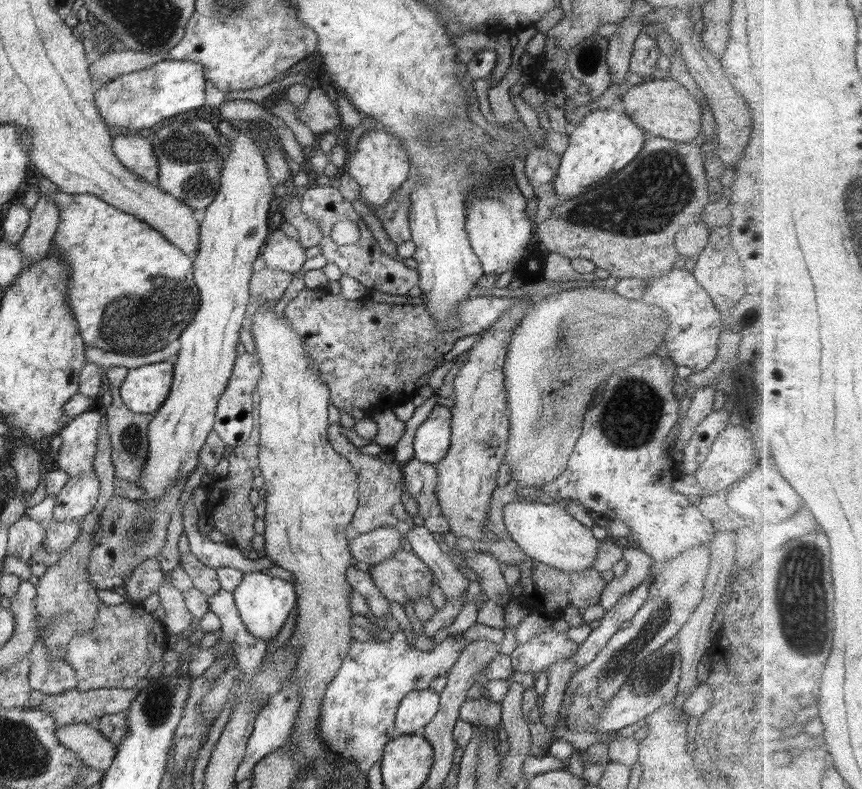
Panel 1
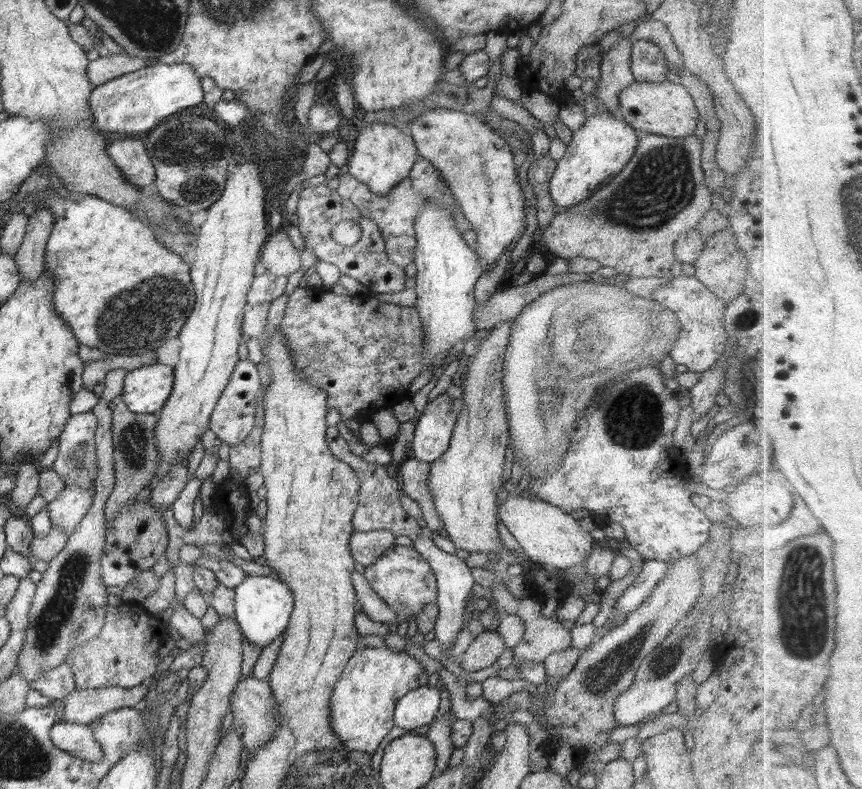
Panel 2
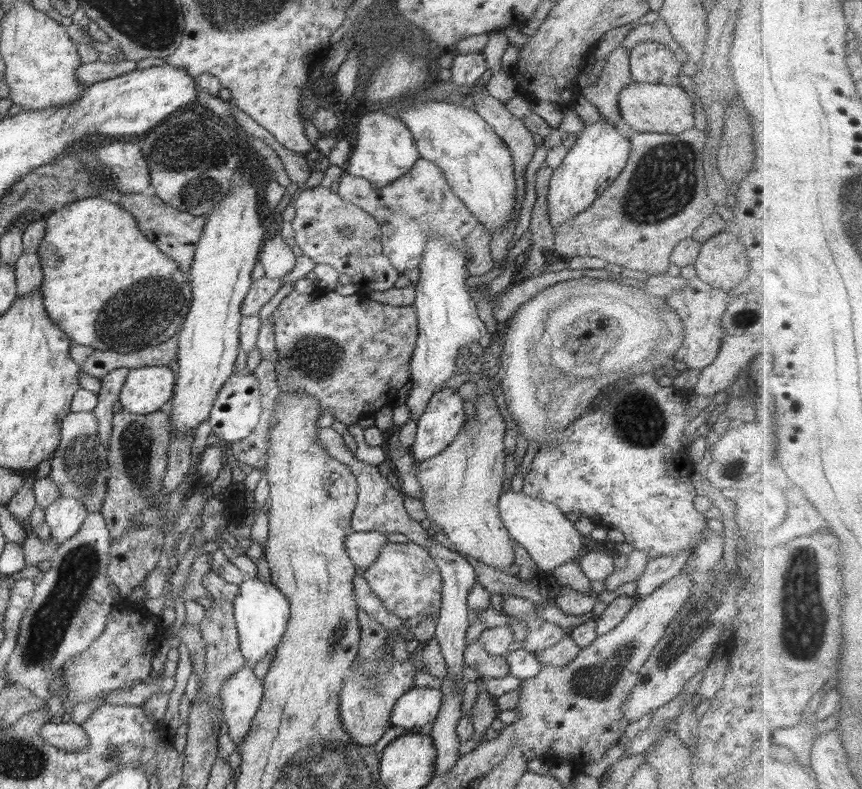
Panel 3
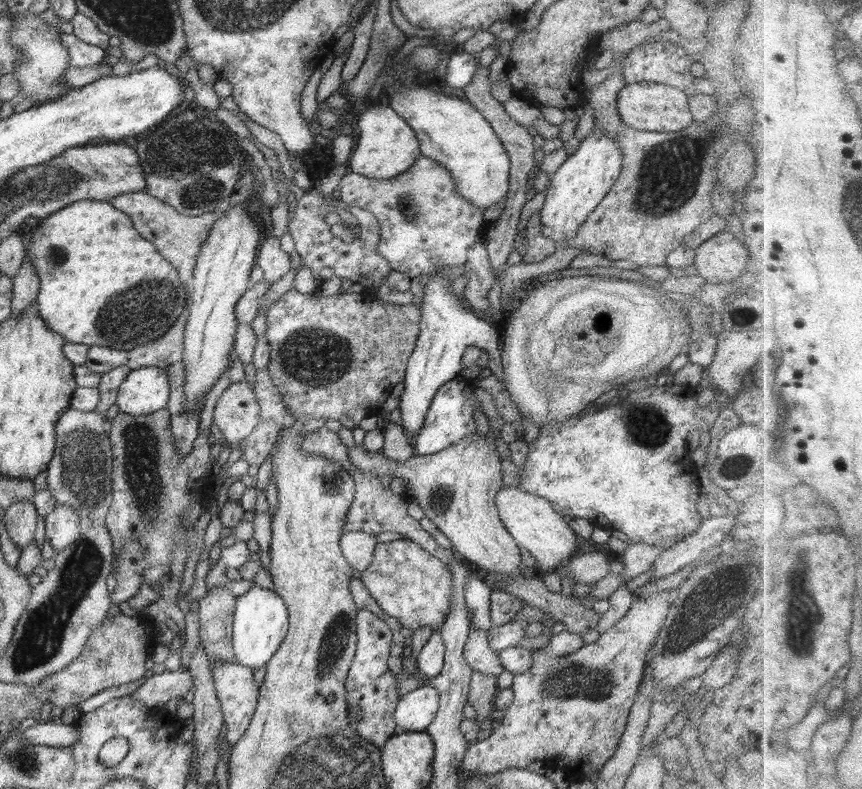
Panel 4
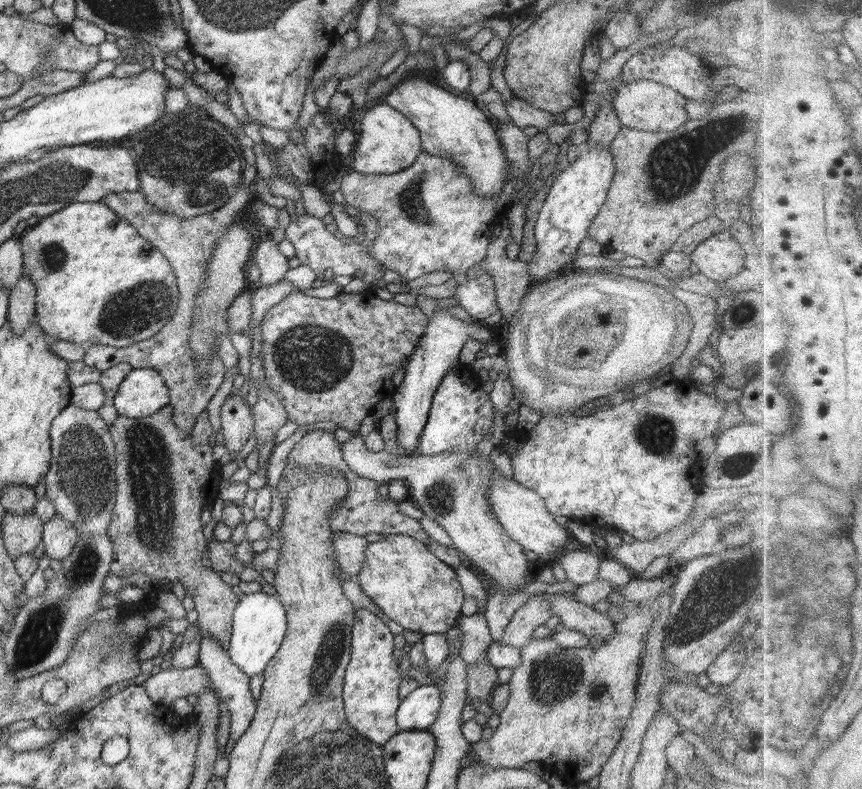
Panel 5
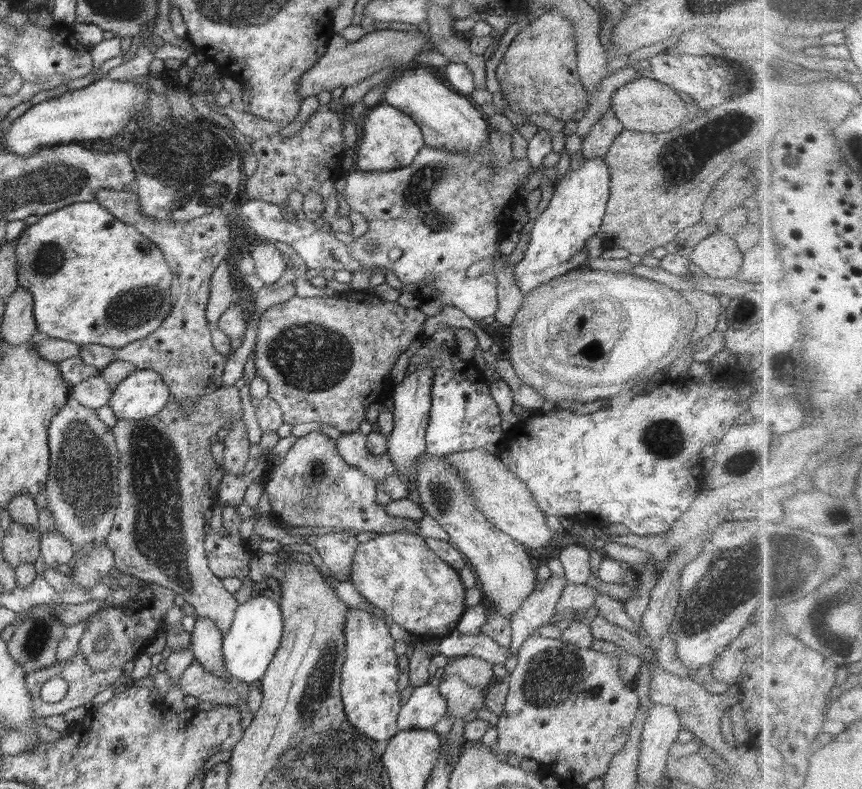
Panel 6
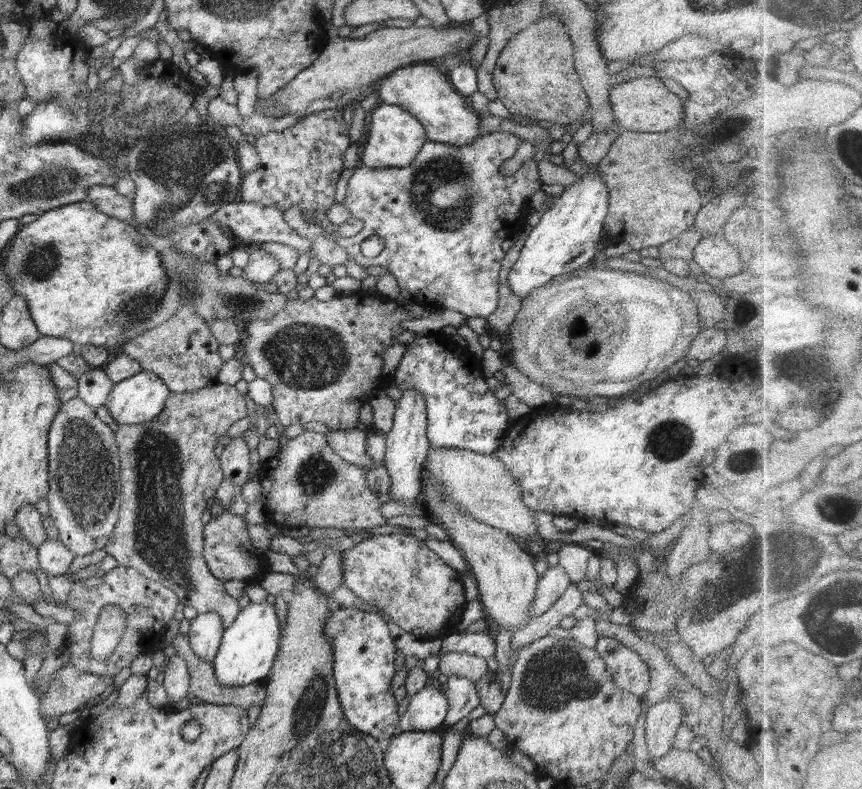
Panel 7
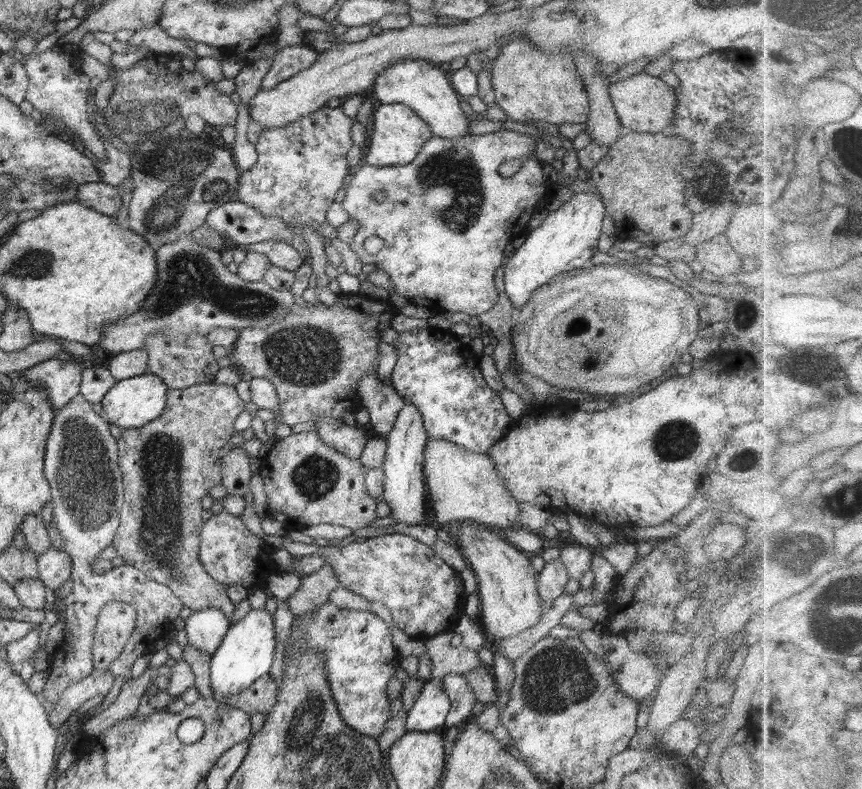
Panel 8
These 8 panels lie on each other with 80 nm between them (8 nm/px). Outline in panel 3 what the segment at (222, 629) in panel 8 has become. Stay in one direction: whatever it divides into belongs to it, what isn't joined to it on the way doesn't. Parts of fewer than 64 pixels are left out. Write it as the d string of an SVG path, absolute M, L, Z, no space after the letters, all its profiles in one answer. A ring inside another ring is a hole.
M250 666L240 667L233 675L230 675L219 688L219 699L224 711L224 723L228 725L228 734L236 745L242 744L248 732L252 730L252 722L256 718L256 712L260 708L264 687L262 679L258 679Z

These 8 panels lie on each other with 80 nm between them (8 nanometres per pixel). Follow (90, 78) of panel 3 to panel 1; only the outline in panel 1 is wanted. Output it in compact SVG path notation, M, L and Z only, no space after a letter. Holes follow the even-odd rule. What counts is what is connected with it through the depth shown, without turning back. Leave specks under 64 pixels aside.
M130 49L122 52L110 51L91 61L89 71L95 86L99 86L123 74L151 67L166 58L167 52L150 54L149 52L134 52Z

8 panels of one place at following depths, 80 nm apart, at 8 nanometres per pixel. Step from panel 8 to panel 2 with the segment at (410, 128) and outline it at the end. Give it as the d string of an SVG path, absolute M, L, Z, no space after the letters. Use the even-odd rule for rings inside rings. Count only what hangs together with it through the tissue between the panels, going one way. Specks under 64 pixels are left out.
M370 116L359 121L358 130L354 151L350 160L344 165L343 171L361 183L367 184L374 194L384 196L411 173L414 163L420 158L417 146L412 136L391 125L390 122L384 120L375 122Z

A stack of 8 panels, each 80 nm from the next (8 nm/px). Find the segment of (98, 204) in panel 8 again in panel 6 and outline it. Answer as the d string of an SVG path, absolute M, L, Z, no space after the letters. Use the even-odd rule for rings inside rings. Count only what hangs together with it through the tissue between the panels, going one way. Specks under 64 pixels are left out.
M99 188L94 195L96 201L114 218L135 227L143 236L160 248L161 252L175 266L173 273L180 284L180 299L172 307L168 318L152 331L148 337L135 340L122 348L110 348L100 344L80 346L79 356L84 364L102 370L117 360L128 361L138 370L156 372L168 386L172 399L176 399L187 413L195 407L200 395L223 387L222 376L226 358L216 351L212 343L212 334L205 318L209 303L212 276L230 251L230 224L227 212L241 204L242 198L234 204L215 208L204 216L188 222L156 220L146 216L140 208L139 195L135 190L115 191Z

